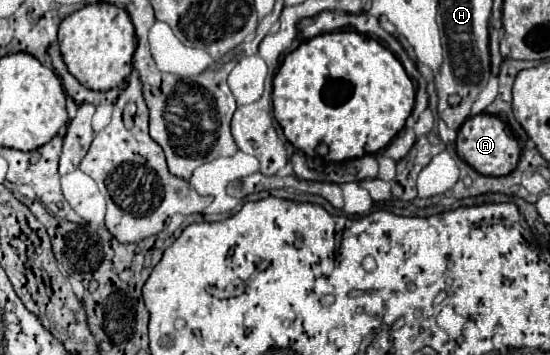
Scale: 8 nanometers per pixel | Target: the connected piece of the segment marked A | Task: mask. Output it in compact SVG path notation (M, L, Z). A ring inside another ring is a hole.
M478 114L470 116L458 130L456 138L456 152L458 156L468 162L478 174L484 176L508 176L514 172L518 158L520 158L520 144L514 136L506 132L506 124L492 114Z

